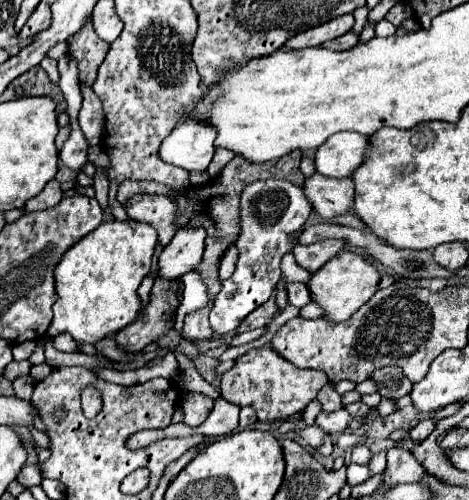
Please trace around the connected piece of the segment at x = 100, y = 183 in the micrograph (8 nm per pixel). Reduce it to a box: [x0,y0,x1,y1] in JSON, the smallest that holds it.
[94,168,109,210]

